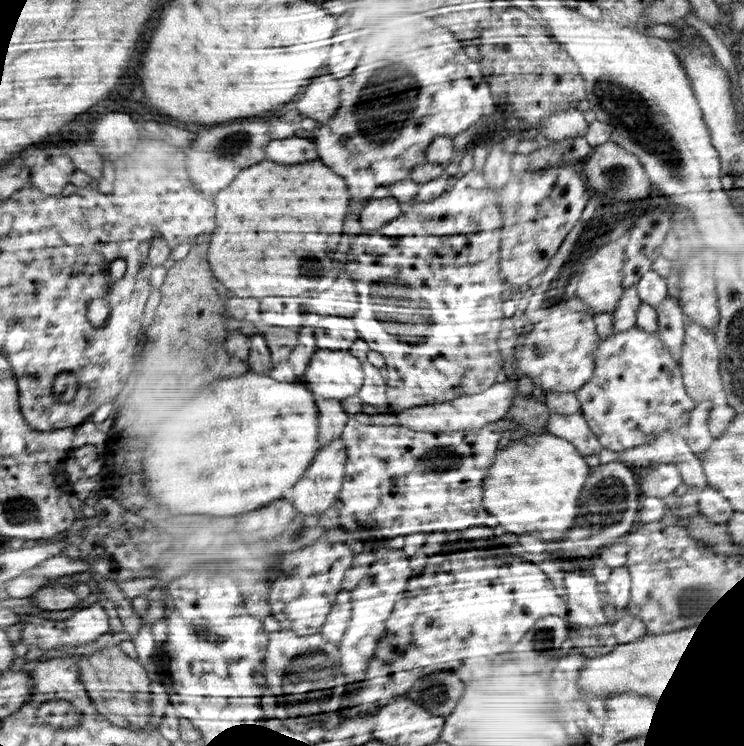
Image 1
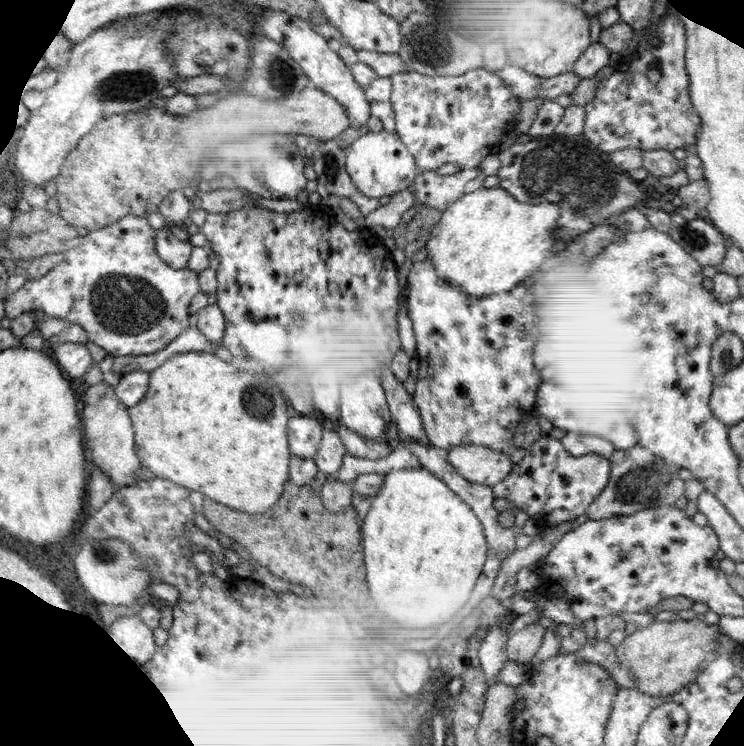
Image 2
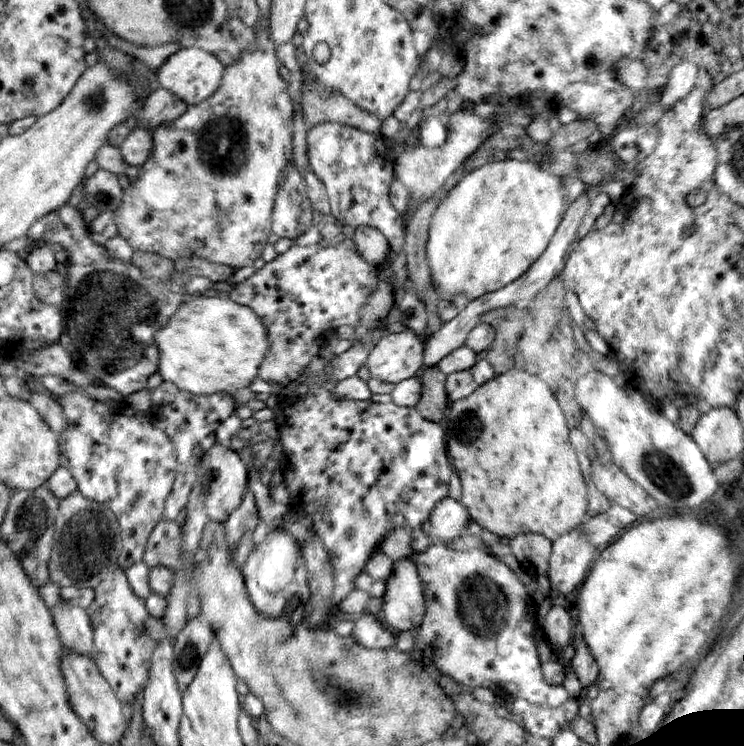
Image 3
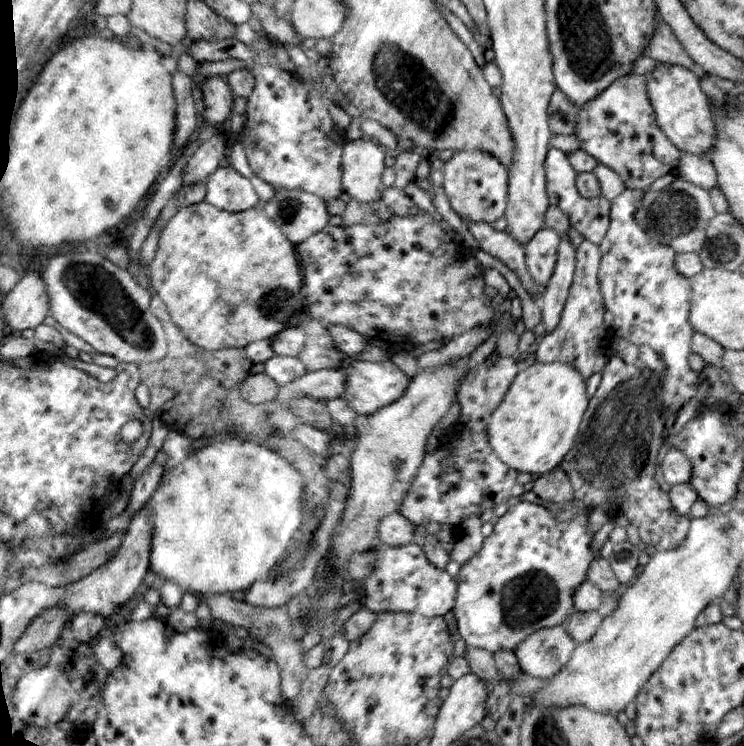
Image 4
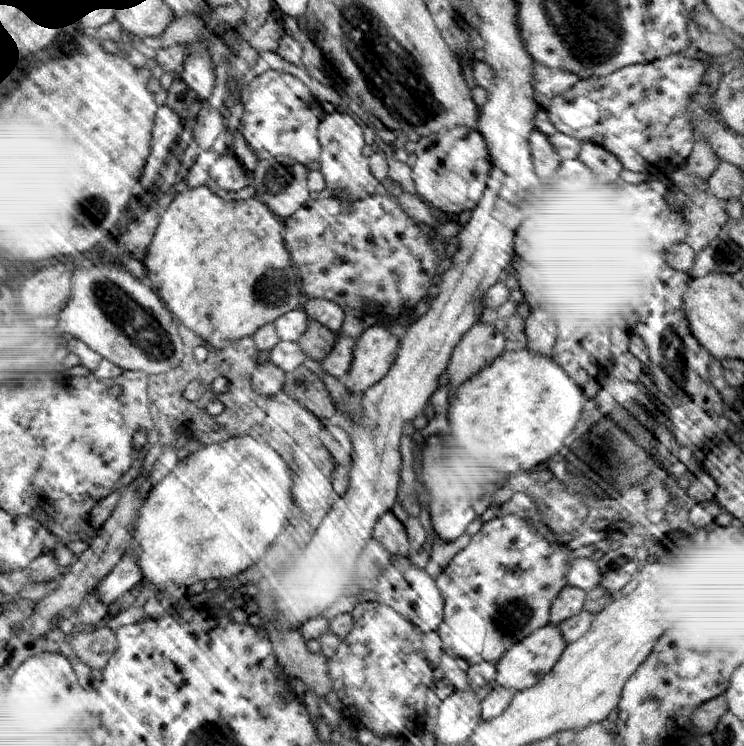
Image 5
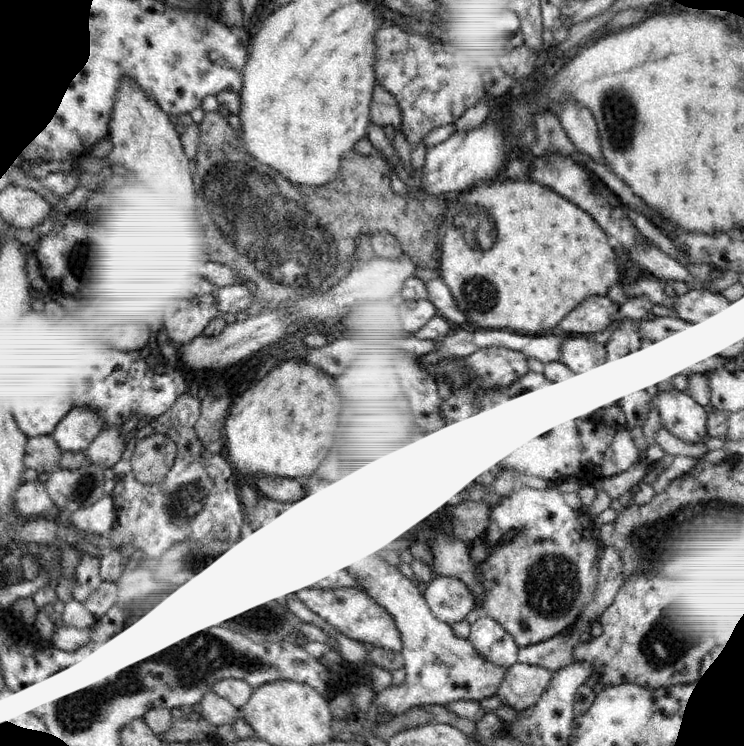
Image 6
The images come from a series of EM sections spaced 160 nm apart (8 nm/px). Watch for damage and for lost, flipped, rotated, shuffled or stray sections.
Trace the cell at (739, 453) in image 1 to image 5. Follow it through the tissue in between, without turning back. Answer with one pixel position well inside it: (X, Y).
(726, 319)

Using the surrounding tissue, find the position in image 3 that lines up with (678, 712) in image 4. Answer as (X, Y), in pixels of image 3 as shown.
(53, 35)

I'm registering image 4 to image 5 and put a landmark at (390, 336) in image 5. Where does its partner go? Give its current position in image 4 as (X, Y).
(405, 361)

